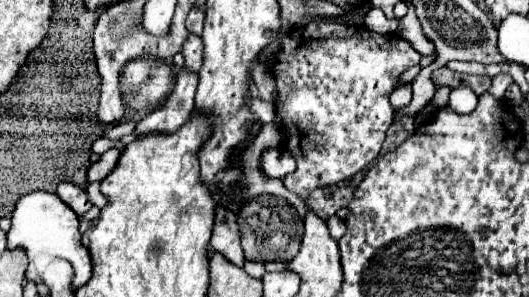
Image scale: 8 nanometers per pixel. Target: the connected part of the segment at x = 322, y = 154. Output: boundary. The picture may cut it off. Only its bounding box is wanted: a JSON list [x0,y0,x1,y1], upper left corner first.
[271,20,421,198]

